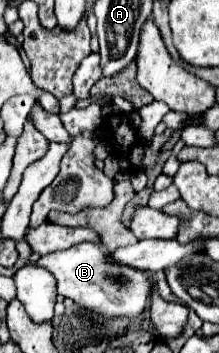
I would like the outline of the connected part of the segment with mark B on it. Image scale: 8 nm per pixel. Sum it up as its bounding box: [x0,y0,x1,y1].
[36,243,152,319]

